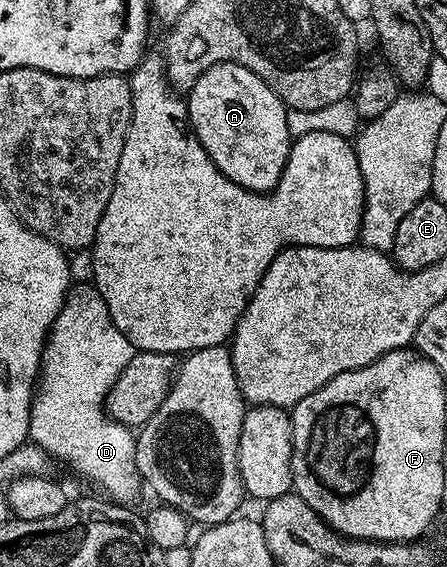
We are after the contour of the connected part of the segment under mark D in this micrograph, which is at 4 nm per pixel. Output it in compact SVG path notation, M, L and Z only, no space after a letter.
M75 283L66 293L66 301L60 314L54 319L46 349L42 352L42 366L36 381L34 399L30 402L29 439L46 451L51 461L67 464L74 472L79 472L86 480L99 484L105 495L114 502L130 502L138 496L140 477L134 465L135 433L125 424L116 422L106 411L106 398L109 396L116 378L132 362L136 351L134 344L112 322L108 306L97 288L89 283Z

